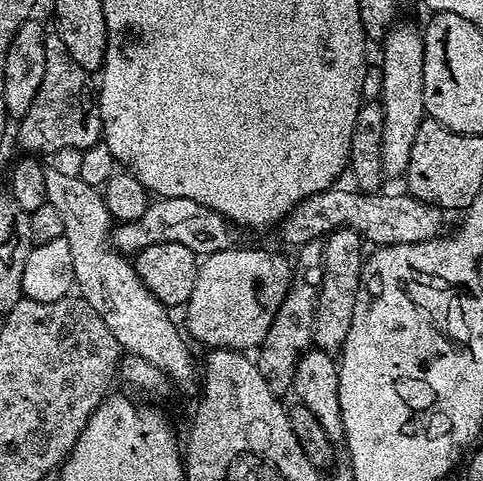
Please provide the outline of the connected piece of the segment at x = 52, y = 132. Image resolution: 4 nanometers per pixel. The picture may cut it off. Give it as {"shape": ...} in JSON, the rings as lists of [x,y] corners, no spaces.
{"shape":[[[56,29],[45,31],[45,59],[47,68],[43,68],[43,84],[35,92],[35,104],[16,123],[17,142],[22,151],[33,156],[50,156],[63,148],[75,148],[83,151],[102,141],[101,112],[95,97],[95,82],[90,71],[75,64],[67,44],[59,37]]]}

